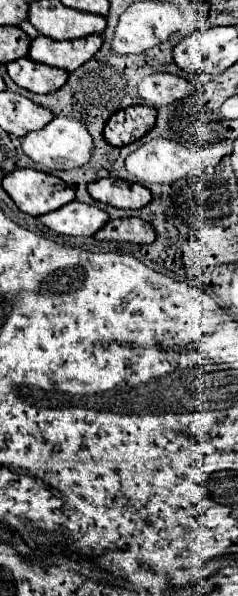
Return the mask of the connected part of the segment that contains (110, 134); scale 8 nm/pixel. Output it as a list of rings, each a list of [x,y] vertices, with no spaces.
[[[130,106],[110,116],[104,138],[110,146],[126,146],[140,140],[156,124],[156,110],[150,106]]]

